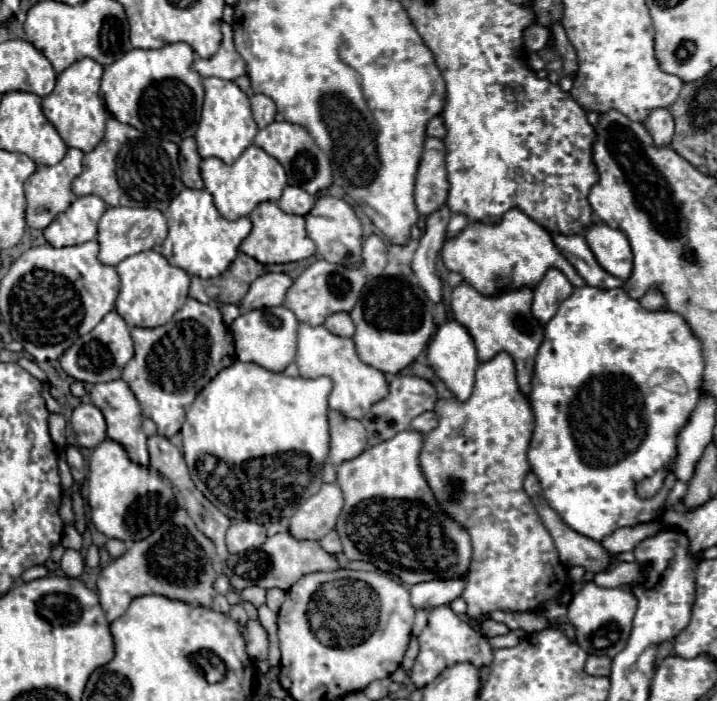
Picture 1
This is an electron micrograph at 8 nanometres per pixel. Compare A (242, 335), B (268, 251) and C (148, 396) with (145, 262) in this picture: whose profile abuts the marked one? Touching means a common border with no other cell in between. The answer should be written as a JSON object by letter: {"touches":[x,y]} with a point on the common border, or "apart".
{"A":"apart","B":"apart","C":{"touches":[164,323]}}

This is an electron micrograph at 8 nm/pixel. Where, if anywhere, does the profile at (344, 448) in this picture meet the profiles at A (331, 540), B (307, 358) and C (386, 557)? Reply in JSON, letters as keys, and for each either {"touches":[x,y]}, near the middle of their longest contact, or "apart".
{"A":"apart","B":{"touches":[344,415]},"C":{"touches":[353,457]}}

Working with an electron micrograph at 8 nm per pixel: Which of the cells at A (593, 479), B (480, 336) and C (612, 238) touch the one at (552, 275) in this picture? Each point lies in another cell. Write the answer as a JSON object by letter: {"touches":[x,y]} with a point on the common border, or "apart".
{"A":{"touches":[559,305]},"B":{"touches":[531,310]},"C":"apart"}

